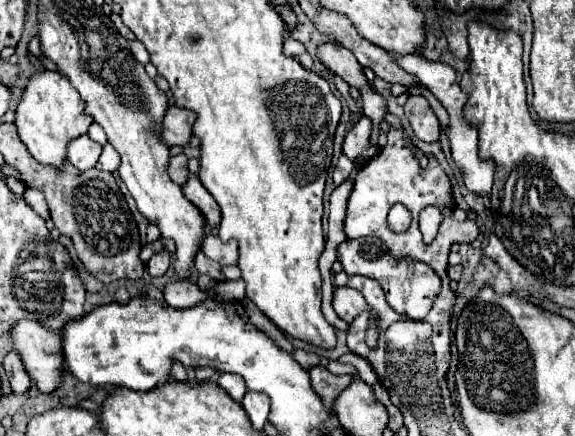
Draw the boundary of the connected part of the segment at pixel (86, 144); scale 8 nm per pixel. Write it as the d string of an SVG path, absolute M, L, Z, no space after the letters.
M79 136L79 138L71 140L69 150L67 150L67 158L77 170L85 172L97 164L101 150L103 148L97 142L93 142L89 136Z

